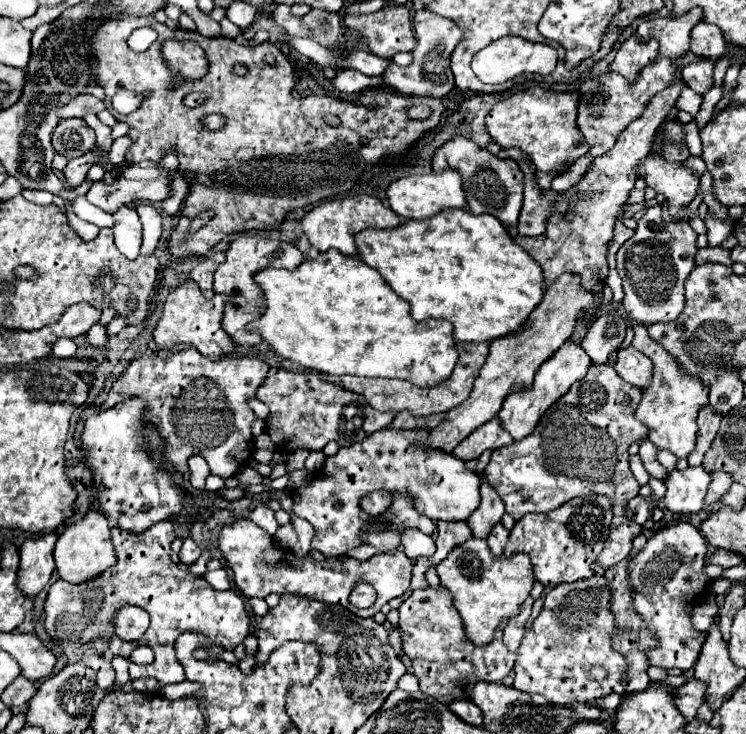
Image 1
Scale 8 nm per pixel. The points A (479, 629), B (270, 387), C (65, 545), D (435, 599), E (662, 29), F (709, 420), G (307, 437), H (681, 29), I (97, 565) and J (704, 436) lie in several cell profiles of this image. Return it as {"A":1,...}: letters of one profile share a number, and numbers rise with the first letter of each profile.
{"A":1,"B":2,"C":3,"D":4,"E":5,"F":6,"G":2,"H":5,"I":3,"J":6}

